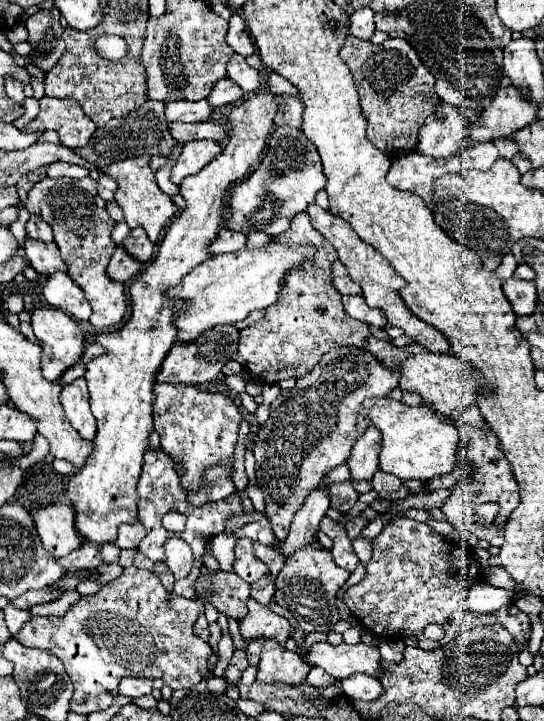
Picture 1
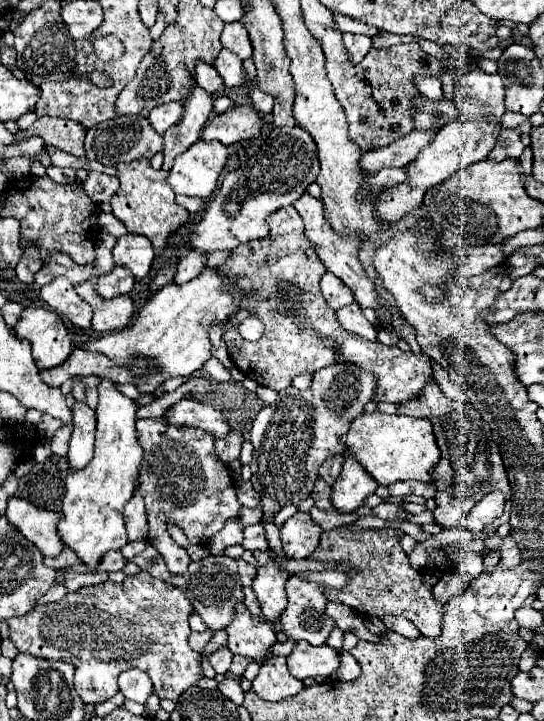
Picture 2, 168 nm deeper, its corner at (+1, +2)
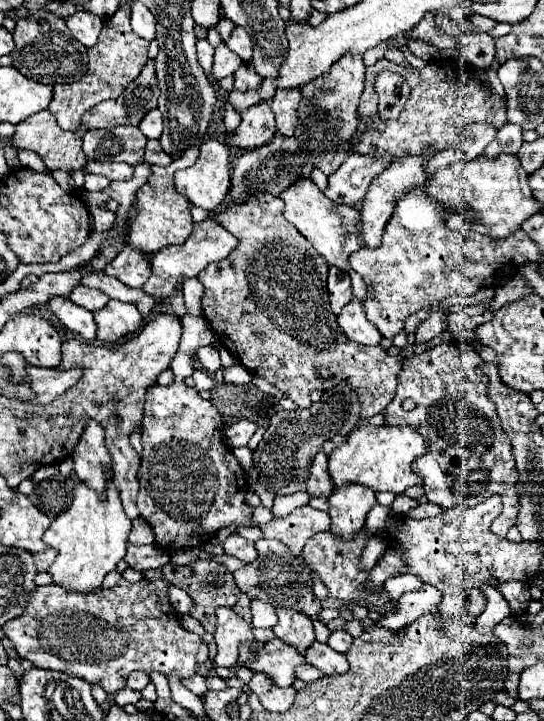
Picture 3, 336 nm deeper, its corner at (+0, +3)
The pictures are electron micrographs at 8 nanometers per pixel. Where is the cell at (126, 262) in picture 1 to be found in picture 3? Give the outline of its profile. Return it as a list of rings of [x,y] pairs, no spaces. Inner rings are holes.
[[[79,285],[77,289],[73,289],[73,293],[69,295],[69,301],[87,309],[87,311],[97,311],[97,309],[103,309],[109,301],[109,297],[105,297],[99,289],[91,289],[91,287],[83,287]]]

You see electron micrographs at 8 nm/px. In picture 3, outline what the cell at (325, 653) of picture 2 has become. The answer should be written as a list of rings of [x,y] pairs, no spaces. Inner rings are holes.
[[[271,639],[261,649],[257,649],[257,653],[243,665],[253,673],[265,673],[273,681],[273,685],[289,687],[295,681],[293,669],[299,663],[305,663],[303,655],[289,649],[289,645],[285,645],[283,641]]]

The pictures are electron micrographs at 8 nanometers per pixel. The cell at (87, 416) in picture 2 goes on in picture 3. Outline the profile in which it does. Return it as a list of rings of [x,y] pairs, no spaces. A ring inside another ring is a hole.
[[[89,421],[85,427],[85,433],[73,451],[75,461],[75,473],[77,477],[91,489],[99,493],[99,497],[105,497],[107,489],[107,477],[105,469],[111,469],[111,455],[105,449],[103,431],[97,421]]]

